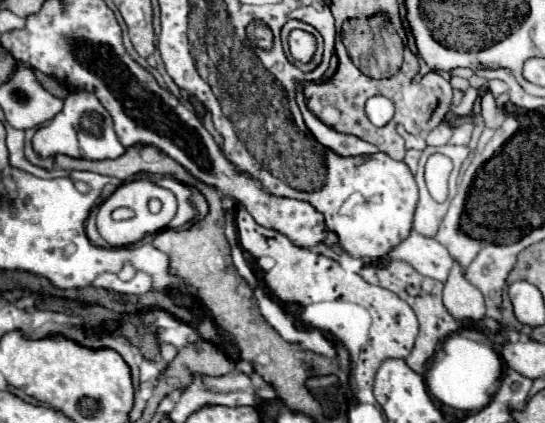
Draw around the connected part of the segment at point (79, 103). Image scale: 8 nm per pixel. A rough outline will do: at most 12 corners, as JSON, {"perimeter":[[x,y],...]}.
{"perimeter":[[88,90],[38,128],[42,158],[124,154],[110,114]]}

